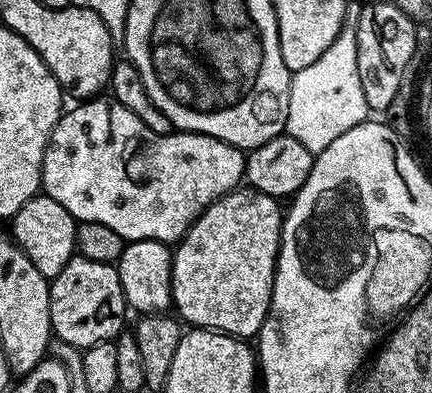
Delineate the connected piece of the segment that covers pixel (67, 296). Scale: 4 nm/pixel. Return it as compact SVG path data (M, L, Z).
M74 254L73 259L67 261L63 273L50 282L49 308L54 336L60 342L78 349L116 340L126 326L127 304L116 266L91 261L78 254Z

